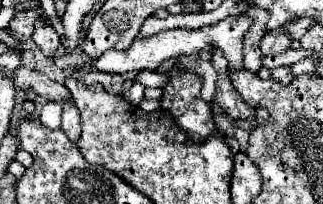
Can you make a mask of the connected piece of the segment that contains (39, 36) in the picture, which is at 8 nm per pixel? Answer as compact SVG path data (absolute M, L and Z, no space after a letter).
M37 19L35 29L33 29L33 41L37 43L37 47L43 49L47 57L51 57L59 45L59 35L51 27L51 23L47 23L45 19Z

